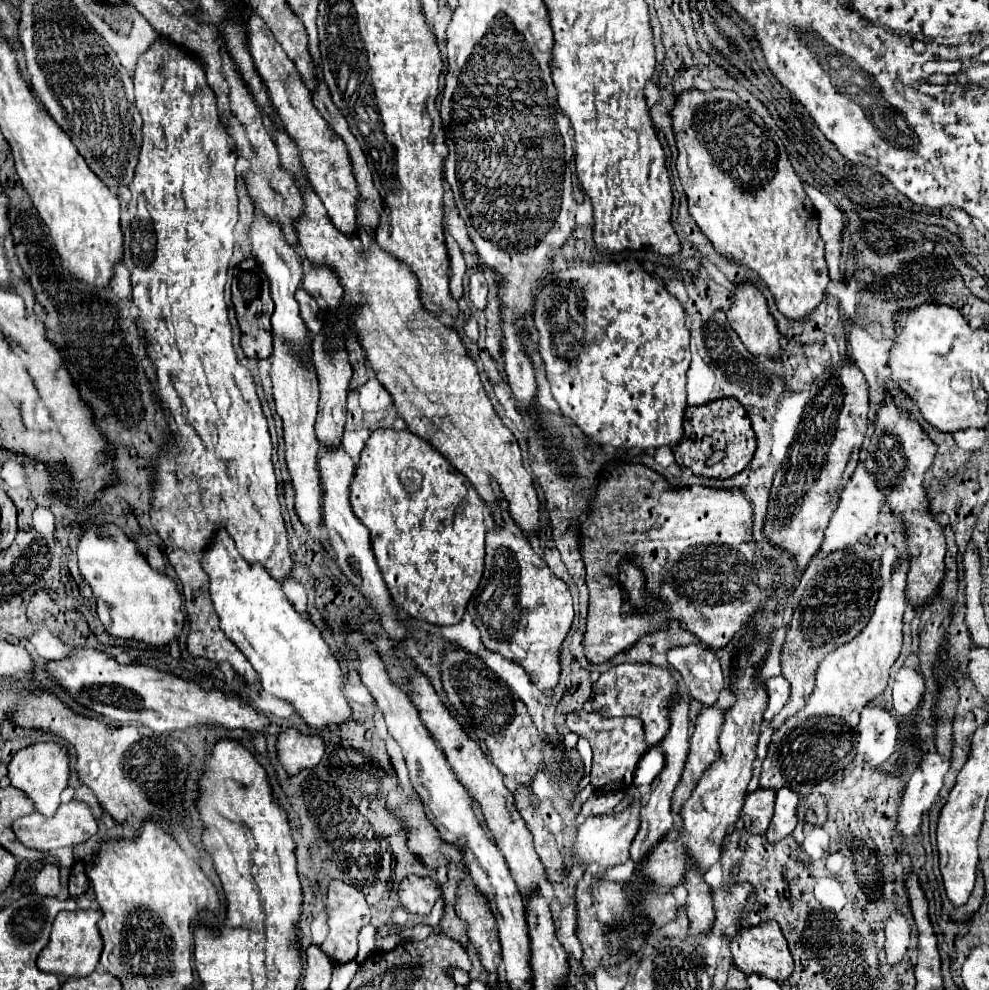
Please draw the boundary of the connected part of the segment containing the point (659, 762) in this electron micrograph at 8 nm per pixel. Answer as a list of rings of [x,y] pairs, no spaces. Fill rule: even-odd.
[[[648,749],[646,755],[642,755],[638,769],[634,773],[634,785],[650,785],[654,777],[664,767],[664,755],[660,749]]]

